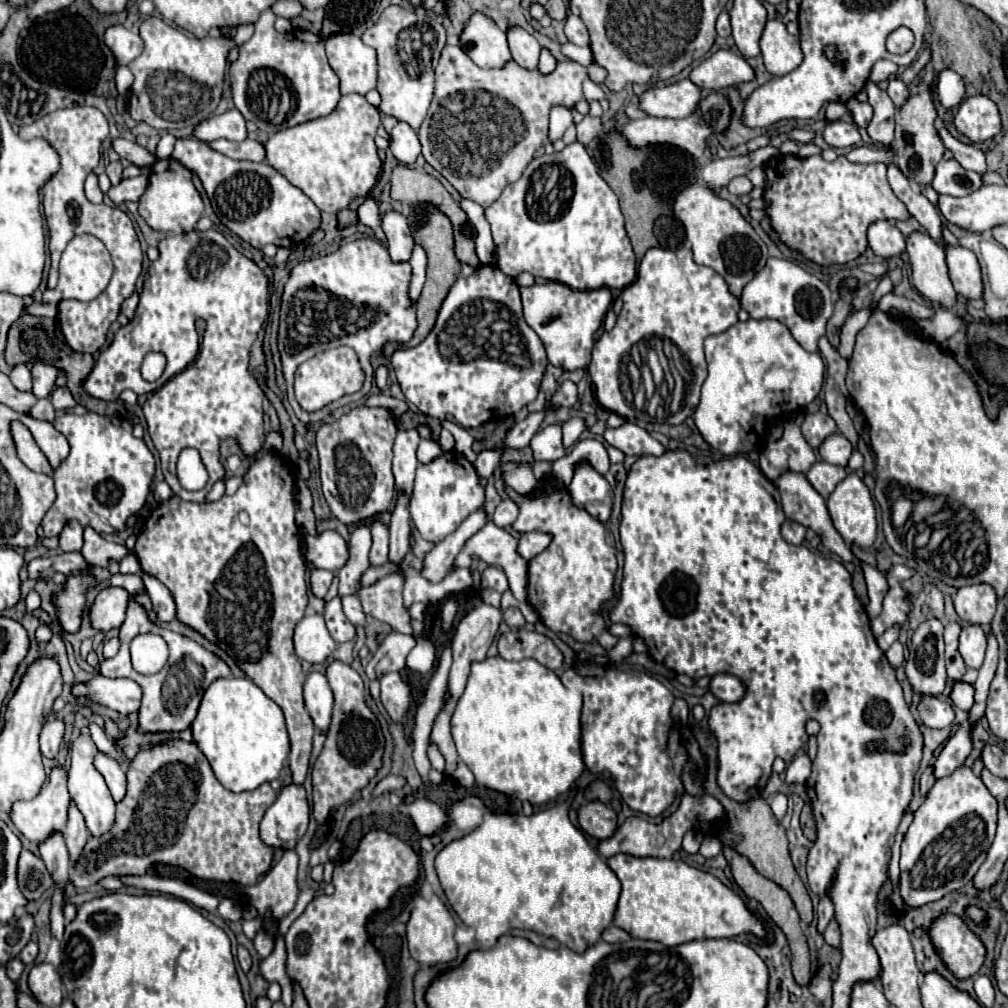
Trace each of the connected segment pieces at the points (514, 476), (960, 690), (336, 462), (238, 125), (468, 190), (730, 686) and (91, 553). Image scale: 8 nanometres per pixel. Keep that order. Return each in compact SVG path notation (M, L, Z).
M505 462L503 464L503 480L523 496L531 494L535 484L539 482L533 474L531 464L527 464L527 462Z
M955 684L953 692L951 692L951 700L957 708L961 710L969 710L973 706L973 686L969 684Z
M357 406L339 420L317 430L315 446L319 452L321 490L331 512L347 526L357 526L383 514L395 494L391 472L393 440L397 434L395 418L385 408Z
M231 108L223 114L215 114L203 122L199 122L193 130L193 136L201 142L211 142L217 138L241 142L247 138L245 118L241 116L241 112L237 108Z
M445 46L435 68L435 98L431 102L429 114L419 128L423 158L437 172L441 172L463 198L487 208L499 198L507 184L521 178L523 170L533 160L535 150L543 144L543 140L547 140L549 110L553 106L573 108L579 100L583 100L581 84L585 78L587 68L571 60L559 62L551 74L525 70L513 60L501 68L485 70L479 68L459 46Z
M717 674L711 678L711 692L721 700L721 702L727 702L727 704L733 704L733 702L739 702L743 700L745 696L745 686L741 684L739 678L731 676L731 674Z
M85 528L85 544L83 544L83 558L93 566L107 566L109 560L118 563L128 553L125 545L103 540L93 528Z

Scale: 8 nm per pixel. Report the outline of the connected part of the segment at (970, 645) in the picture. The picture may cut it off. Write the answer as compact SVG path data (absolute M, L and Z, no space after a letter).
M969 624L961 630L959 638L959 652L969 668L979 670L985 658L985 648L987 648L987 636L985 630L977 624Z

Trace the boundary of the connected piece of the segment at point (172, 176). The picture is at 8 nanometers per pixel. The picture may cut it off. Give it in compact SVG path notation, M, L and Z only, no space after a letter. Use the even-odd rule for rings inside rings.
M173 158L155 162L151 168L151 174L149 174L149 186L139 200L139 214L143 216L143 220L153 230L185 234L195 228L201 212L203 212L203 200L191 182L191 172L185 166L181 166L179 162L175 162Z

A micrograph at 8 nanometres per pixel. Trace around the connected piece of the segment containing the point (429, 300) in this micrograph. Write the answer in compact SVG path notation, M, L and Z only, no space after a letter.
M417 204L409 216L409 226L411 226L411 236L413 240L425 248L427 252L427 282L423 286L423 292L417 300L417 320L419 326L415 330L415 336L405 344L405 348L413 348L417 344L421 344L425 340L425 336L429 334L429 330L435 326L435 318L437 312L441 308L441 302L445 300L449 286L457 280L459 272L461 272L461 262L457 260L455 252L453 252L453 228L449 218L437 210L437 206L433 204Z

